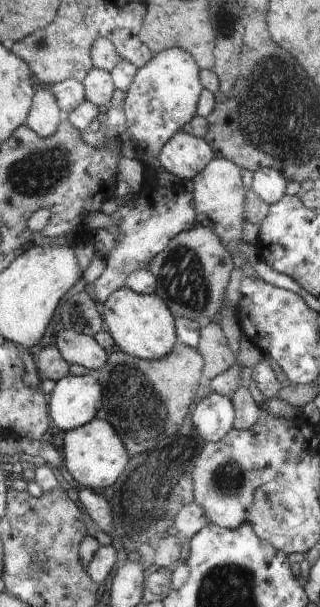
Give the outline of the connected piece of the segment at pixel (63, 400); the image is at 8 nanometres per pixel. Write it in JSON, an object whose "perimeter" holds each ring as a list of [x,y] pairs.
{"perimeter":[[[65,375],[49,394],[49,411],[57,431],[73,431],[89,423],[101,407],[101,385],[91,375]]]}

